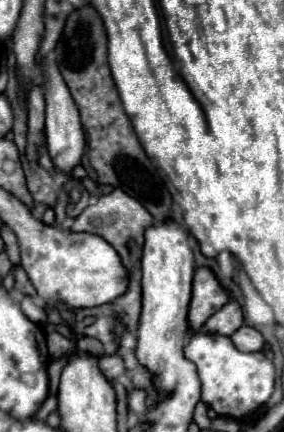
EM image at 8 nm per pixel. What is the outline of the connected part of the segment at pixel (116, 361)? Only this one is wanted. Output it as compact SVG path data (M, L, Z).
M103 356L99 358L99 366L103 370L103 374L109 378L109 380L115 380L119 376L125 374L125 362L121 356Z

